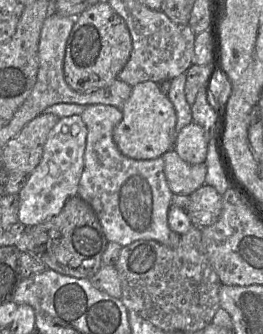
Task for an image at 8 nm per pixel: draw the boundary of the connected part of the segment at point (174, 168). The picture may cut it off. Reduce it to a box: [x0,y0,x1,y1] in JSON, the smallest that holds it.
[162,148,207,196]

